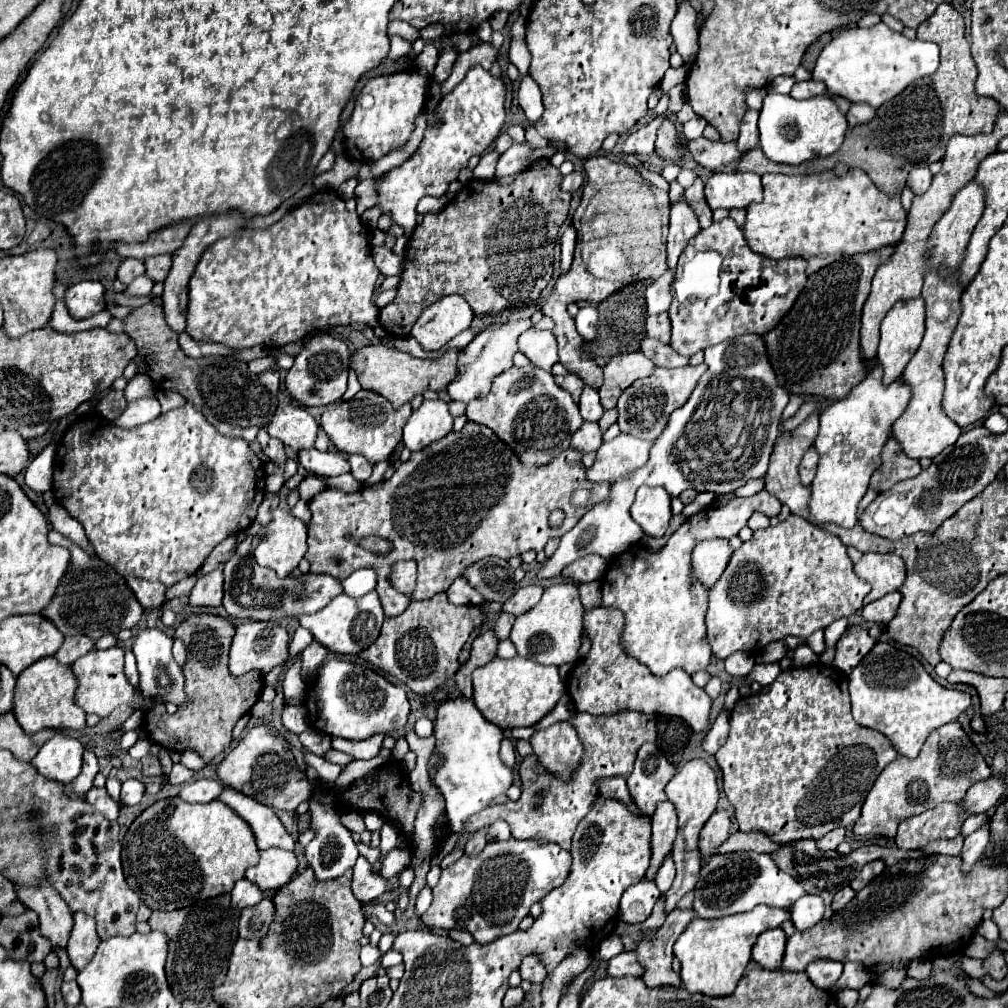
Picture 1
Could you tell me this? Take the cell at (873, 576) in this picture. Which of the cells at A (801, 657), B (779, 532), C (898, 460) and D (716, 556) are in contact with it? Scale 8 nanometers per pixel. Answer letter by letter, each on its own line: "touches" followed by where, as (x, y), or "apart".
A: apart
B: touches (863, 580)
C: apart
D: apart

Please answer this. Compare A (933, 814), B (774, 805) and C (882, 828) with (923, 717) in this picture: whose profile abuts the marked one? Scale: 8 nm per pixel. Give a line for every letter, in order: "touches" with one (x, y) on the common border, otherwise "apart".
A: apart
B: touches (867, 726)
C: touches (925, 740)

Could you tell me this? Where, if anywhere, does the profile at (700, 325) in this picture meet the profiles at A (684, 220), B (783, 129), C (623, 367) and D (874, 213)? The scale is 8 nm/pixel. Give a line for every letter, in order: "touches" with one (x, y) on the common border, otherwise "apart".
A: touches (683, 250)
B: apart
C: apart
D: touches (773, 258)

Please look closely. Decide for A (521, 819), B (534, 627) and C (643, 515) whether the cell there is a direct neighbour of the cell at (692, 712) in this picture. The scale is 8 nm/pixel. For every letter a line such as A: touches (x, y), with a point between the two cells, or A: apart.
A: touches (615, 712)
B: touches (582, 619)
C: apart

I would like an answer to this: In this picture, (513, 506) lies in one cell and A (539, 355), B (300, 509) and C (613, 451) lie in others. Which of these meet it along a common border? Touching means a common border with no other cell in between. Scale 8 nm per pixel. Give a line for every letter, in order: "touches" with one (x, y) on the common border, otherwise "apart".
A: apart
B: touches (310, 511)
C: touches (595, 481)

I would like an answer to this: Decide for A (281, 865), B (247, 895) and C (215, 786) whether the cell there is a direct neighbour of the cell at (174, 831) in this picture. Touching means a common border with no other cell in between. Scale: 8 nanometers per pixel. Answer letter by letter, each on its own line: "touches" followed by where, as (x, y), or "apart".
A: touches (253, 865)
B: touches (235, 883)
C: touches (195, 803)

